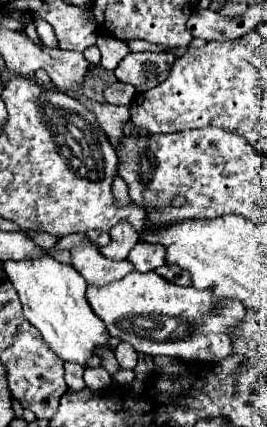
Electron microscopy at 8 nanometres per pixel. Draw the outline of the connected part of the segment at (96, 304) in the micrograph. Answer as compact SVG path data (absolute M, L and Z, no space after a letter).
M132 271L126 277L104 285L88 285L86 299L94 313L106 323L112 337L120 337L136 351L178 357L184 361L222 361L234 351L234 329L244 321L248 307L230 297L214 297L214 289L198 291L166 281L158 273Z

